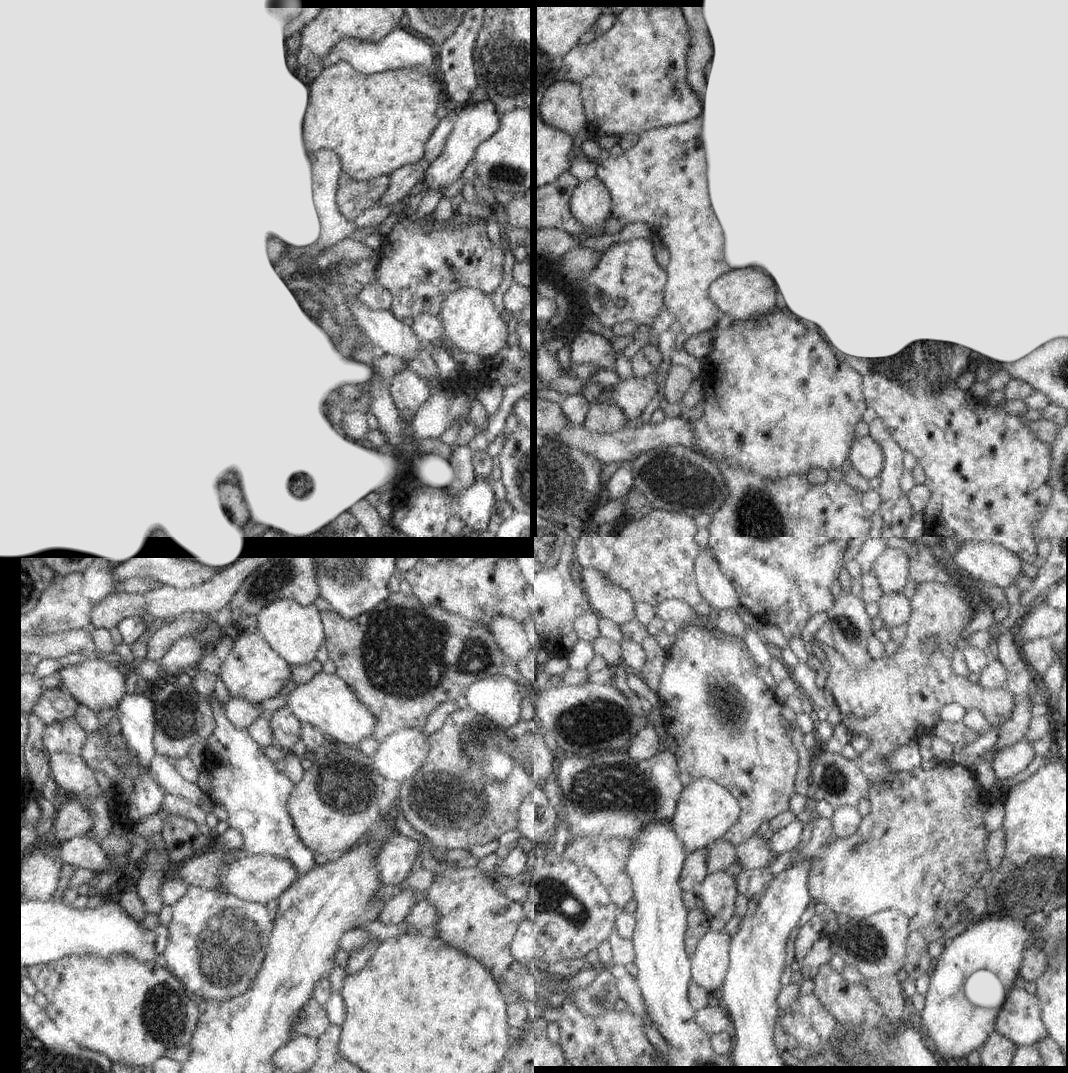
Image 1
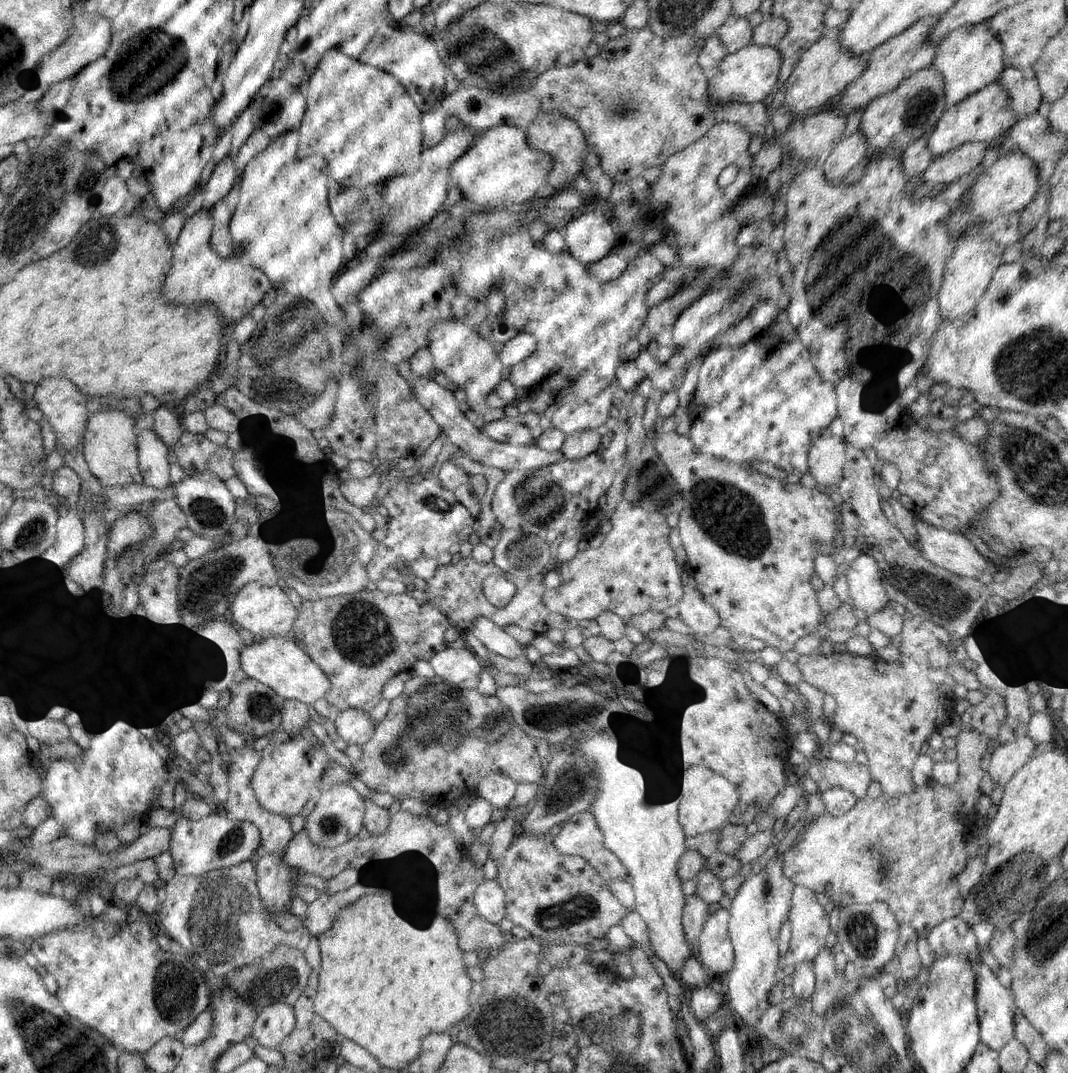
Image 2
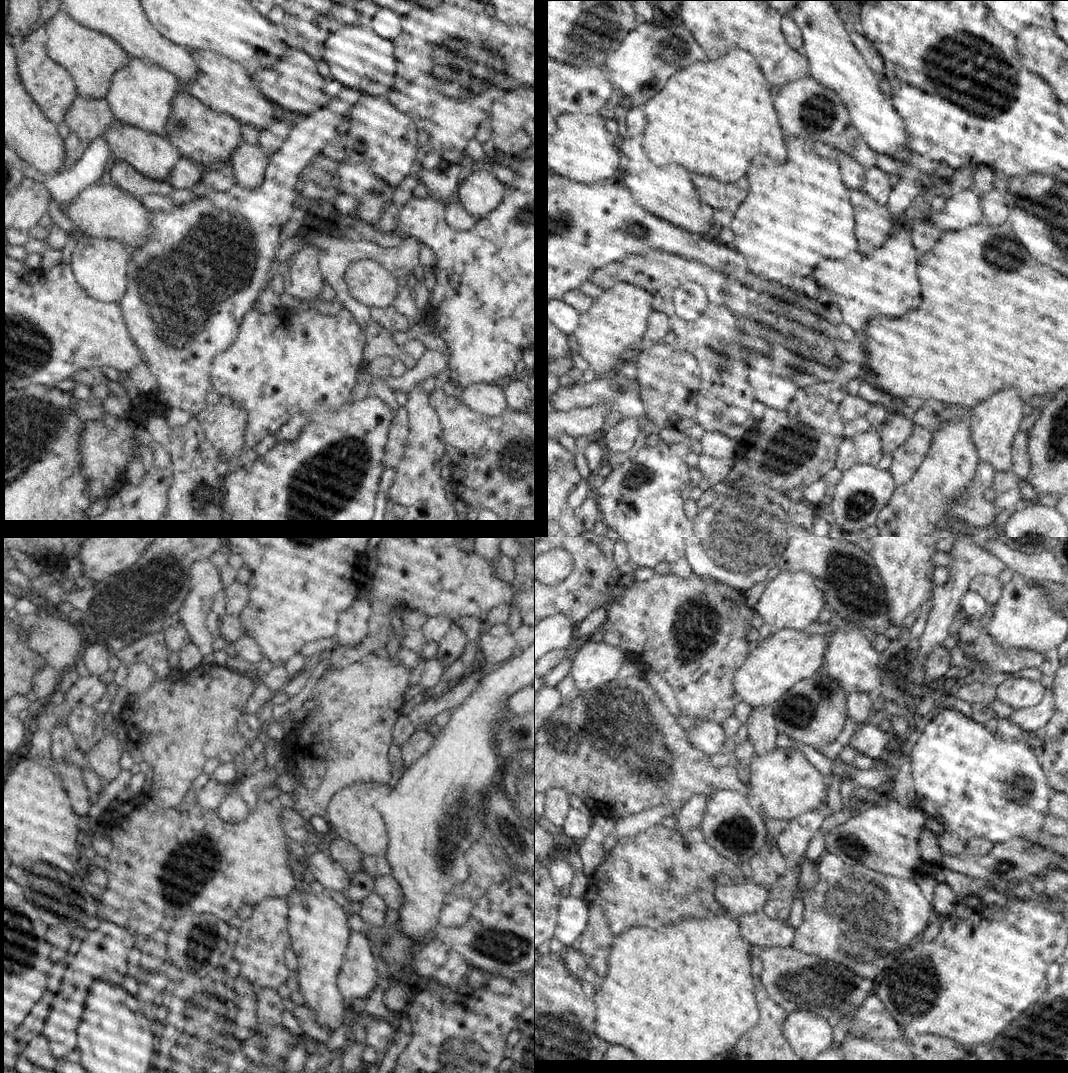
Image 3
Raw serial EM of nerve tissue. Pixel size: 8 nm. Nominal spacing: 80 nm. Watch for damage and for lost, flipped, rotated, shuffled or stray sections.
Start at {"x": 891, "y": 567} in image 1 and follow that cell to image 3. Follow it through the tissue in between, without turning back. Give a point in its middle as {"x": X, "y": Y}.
{"x": 205, "y": 580}

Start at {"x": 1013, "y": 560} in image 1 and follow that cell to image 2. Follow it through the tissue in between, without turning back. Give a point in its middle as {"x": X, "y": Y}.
{"x": 951, "y": 551}

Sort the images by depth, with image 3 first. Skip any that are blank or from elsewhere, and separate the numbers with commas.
3, 2, 1

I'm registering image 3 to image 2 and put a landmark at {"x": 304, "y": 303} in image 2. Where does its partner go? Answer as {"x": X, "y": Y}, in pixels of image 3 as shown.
{"x": 772, "y": 282}

